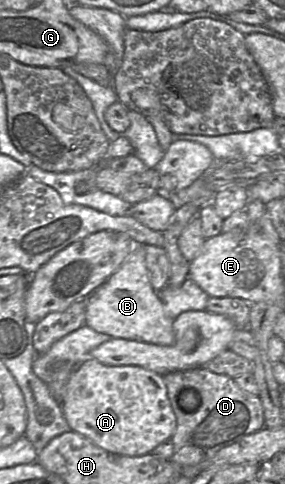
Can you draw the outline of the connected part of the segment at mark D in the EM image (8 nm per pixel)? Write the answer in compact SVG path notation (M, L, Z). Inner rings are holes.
M198 367L163 375L167 396L176 416L176 429L171 437L173 462L188 468L213 457L220 449L264 428L264 411L260 398L242 390L233 378ZM185 388L198 391L201 403L191 413L179 407L178 393Z

